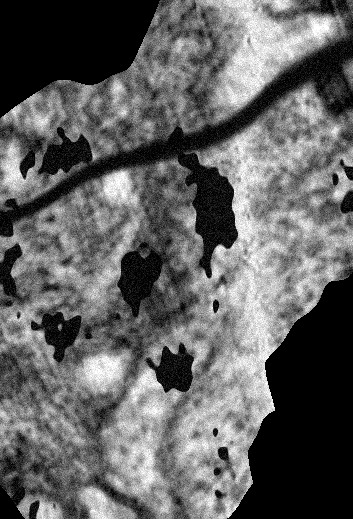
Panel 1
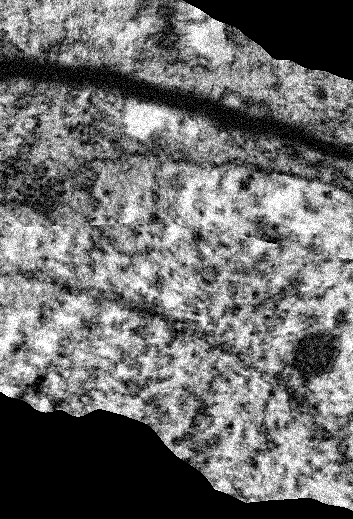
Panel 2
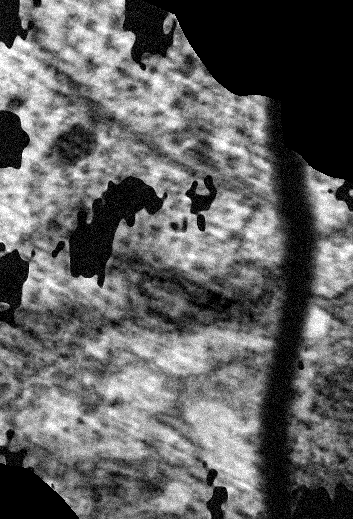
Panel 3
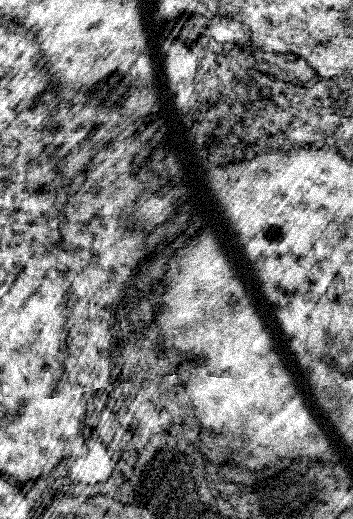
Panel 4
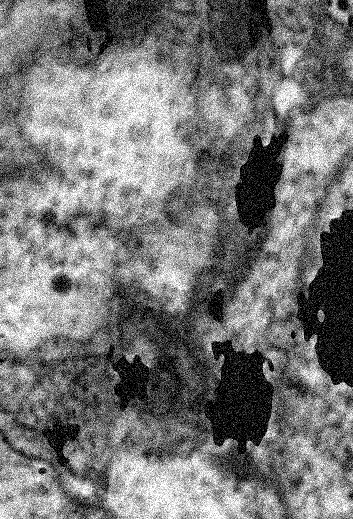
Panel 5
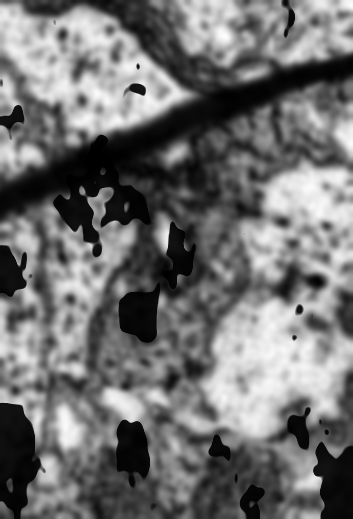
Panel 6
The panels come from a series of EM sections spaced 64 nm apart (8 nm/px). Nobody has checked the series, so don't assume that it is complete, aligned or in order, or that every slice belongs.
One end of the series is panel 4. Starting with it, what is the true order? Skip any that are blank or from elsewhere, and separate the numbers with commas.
4, 5, 6, 3, 1, 2

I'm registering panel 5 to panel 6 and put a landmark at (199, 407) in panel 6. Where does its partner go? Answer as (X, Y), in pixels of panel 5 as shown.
(182, 121)

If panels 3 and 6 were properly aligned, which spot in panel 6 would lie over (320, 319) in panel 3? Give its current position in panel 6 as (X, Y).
(65, 440)

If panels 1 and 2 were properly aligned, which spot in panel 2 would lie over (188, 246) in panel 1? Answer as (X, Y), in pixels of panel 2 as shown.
(155, 233)

